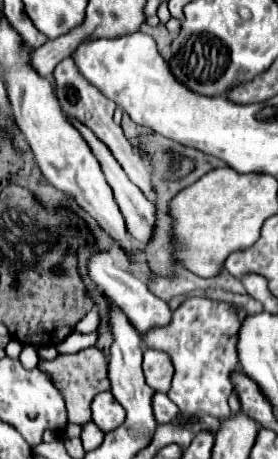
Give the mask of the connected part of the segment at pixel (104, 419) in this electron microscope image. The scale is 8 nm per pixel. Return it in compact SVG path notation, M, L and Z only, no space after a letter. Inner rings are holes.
M109 390L95 396L95 400L93 400L93 404L91 404L91 410L93 410L93 422L95 422L103 432L115 430L115 428L121 426L121 422L125 420L125 410L123 410L123 406L113 398L113 394L111 394Z

